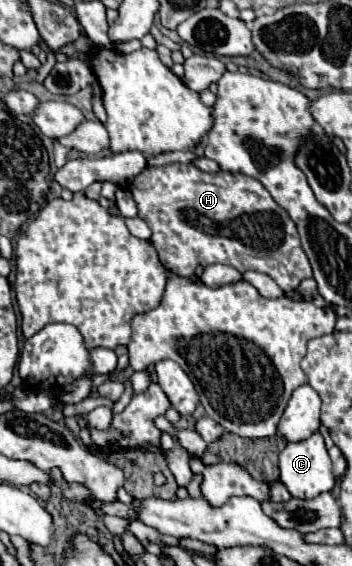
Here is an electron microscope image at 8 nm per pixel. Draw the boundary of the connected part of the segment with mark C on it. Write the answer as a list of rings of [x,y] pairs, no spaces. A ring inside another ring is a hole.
[[[314,432],[310,438],[302,442],[288,444],[280,452],[280,482],[288,488],[288,492],[294,498],[302,498],[302,500],[312,500],[314,496],[322,492],[330,492],[334,488],[336,480],[332,474],[332,462],[330,462],[330,456],[326,452],[320,432]]]

